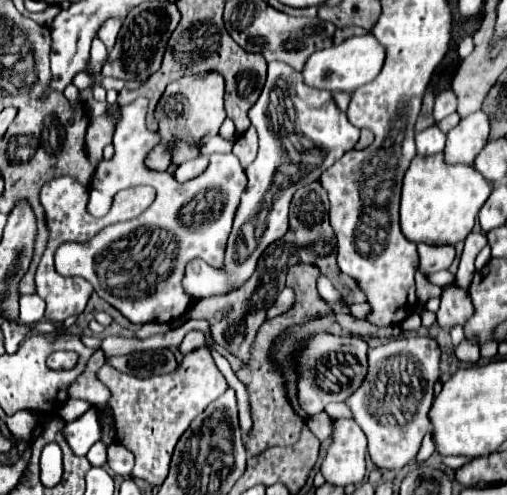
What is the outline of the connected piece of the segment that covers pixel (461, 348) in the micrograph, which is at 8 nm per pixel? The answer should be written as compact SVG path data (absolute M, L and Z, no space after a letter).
M464 338L464 340L456 346L454 354L456 354L458 360L468 362L468 364L474 364L474 362L478 362L478 358L480 358L480 346L476 344L476 340Z

